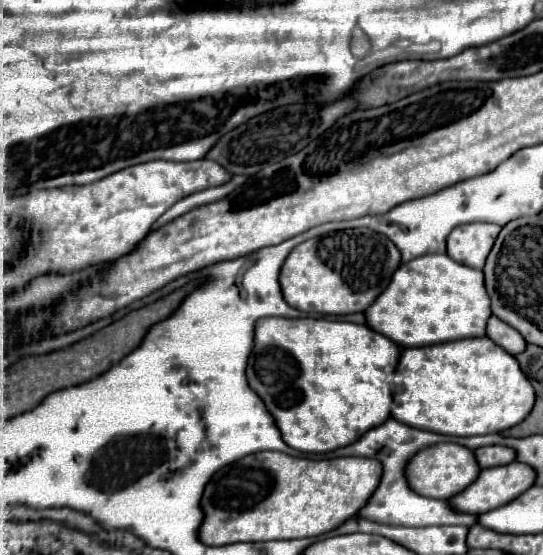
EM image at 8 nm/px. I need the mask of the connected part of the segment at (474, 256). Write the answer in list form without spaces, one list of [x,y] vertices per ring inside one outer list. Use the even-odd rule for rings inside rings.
[[[471,222],[457,226],[447,238],[447,254],[465,266],[483,268],[491,246],[499,236],[499,226],[489,222]]]

